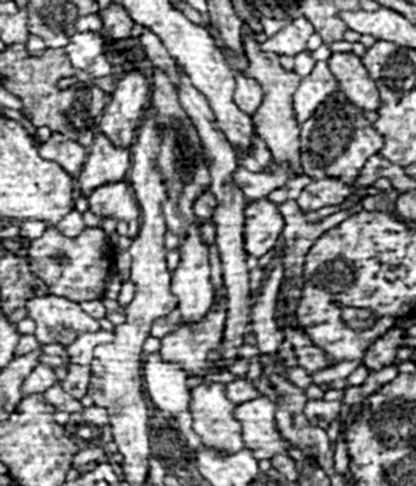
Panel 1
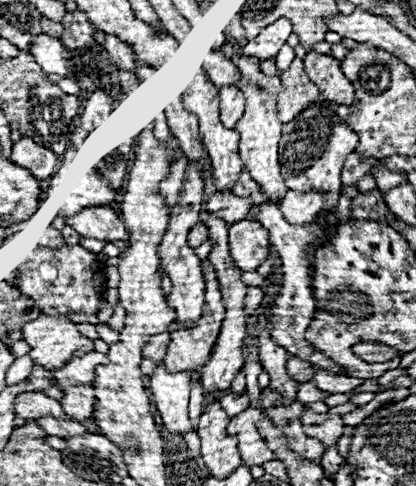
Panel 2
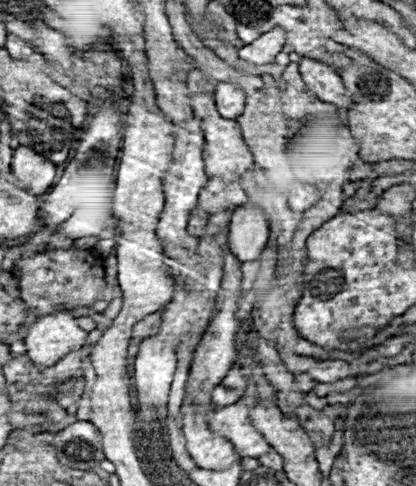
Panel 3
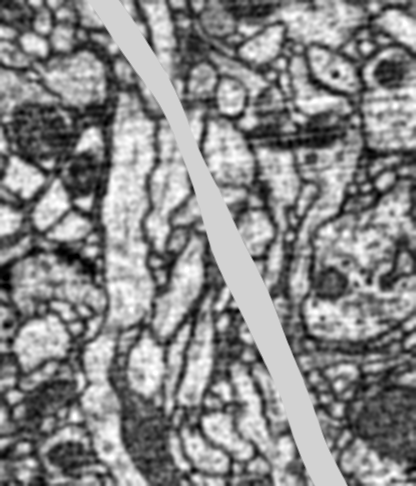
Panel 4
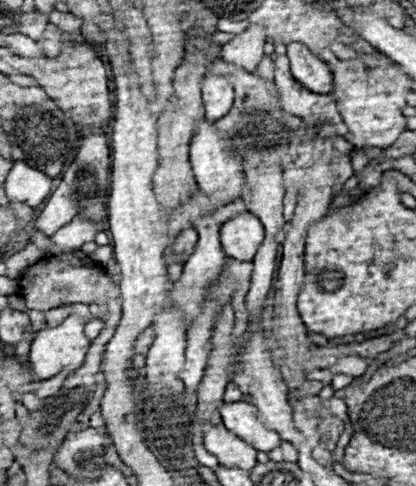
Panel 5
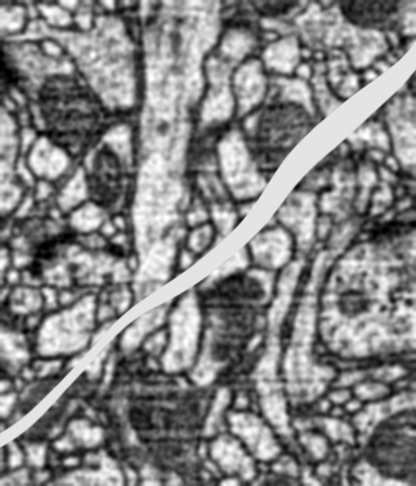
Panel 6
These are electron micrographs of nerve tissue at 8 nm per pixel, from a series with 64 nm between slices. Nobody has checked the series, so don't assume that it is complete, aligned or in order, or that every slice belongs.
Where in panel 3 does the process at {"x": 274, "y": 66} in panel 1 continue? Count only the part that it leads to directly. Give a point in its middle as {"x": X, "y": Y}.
{"x": 263, "y": 122}

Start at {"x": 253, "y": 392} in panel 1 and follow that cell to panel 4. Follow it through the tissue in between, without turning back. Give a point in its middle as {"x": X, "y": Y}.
{"x": 212, "y": 403}

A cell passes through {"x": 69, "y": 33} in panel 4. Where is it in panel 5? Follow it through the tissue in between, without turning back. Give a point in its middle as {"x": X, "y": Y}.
{"x": 53, "y": 42}

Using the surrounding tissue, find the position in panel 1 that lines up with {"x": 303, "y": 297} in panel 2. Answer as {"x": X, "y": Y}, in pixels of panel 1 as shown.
{"x": 297, "y": 278}

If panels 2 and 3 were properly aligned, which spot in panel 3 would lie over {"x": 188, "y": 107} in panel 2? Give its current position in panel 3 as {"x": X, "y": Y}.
{"x": 183, "y": 99}

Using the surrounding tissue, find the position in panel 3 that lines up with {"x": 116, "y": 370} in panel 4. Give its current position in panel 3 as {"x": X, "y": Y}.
{"x": 126, "y": 366}

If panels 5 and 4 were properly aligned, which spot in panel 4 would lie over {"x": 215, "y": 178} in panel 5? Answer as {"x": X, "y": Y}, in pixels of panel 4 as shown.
{"x": 228, "y": 175}

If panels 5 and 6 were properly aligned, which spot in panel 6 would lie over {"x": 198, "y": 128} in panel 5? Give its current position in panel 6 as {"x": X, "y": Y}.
{"x": 226, "y": 120}

